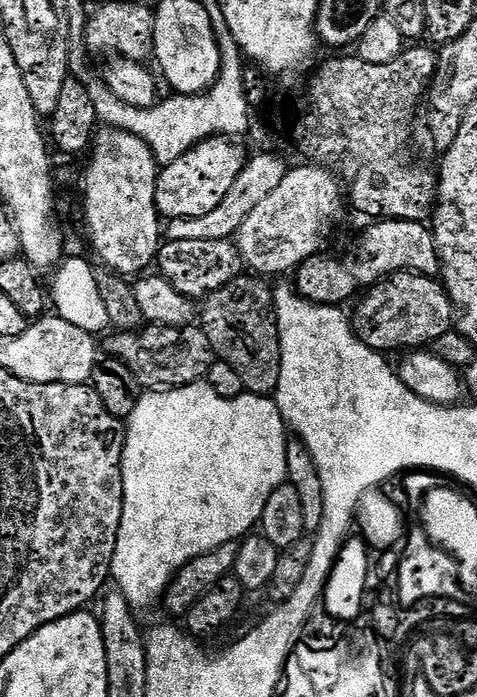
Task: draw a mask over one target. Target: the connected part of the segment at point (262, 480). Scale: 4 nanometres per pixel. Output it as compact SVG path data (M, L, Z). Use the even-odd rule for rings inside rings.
M206 382L168 386L163 390L148 391L141 395L139 402L134 406L132 415L126 420L124 453L122 454L124 505L122 506L122 522L118 526L118 538L114 546L114 558L110 573L114 584L116 580L115 587L128 599L128 604L133 610L152 608L155 604L159 605L167 593L169 584L175 578L176 571L182 566L186 566L194 558L222 546L222 542L239 541L249 535L259 525L262 510L266 510L266 502L270 499L270 494L274 494L274 490L278 490L278 486L282 486L288 479L286 454L288 453L290 436L286 431L286 425L276 401L271 395L219 396Z

